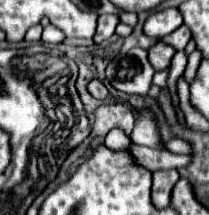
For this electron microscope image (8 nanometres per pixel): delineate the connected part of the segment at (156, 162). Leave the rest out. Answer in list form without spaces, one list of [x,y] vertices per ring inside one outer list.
[[[131,146],[131,152],[137,156],[137,162],[147,168],[149,172],[155,170],[169,170],[169,168],[183,168],[191,164],[191,156],[187,154],[173,154],[167,150],[155,150],[155,148],[145,148],[145,146]]]

